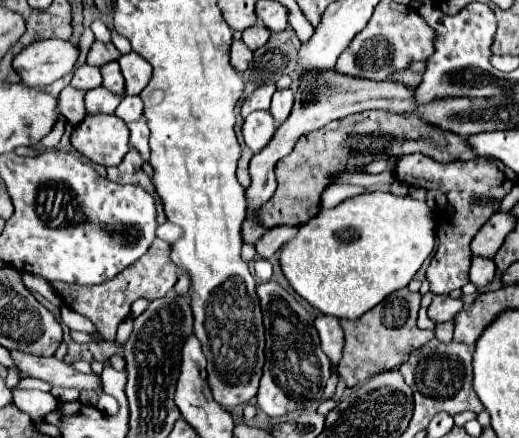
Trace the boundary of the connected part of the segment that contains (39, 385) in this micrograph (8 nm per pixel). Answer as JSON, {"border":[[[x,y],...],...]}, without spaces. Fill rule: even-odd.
{"border":[[[31,377],[31,379],[19,381],[17,389],[41,389],[41,391],[51,391],[51,385],[45,383],[45,381],[41,381],[41,379],[33,379],[33,377]]]}

